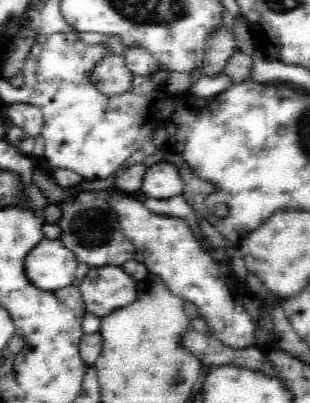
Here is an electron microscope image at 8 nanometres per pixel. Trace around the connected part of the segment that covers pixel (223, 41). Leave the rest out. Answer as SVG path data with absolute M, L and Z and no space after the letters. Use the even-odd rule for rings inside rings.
M223 25L218 33L206 43L205 56L202 62L203 76L219 75L225 72L225 65L229 57L238 51L237 42L227 26Z

